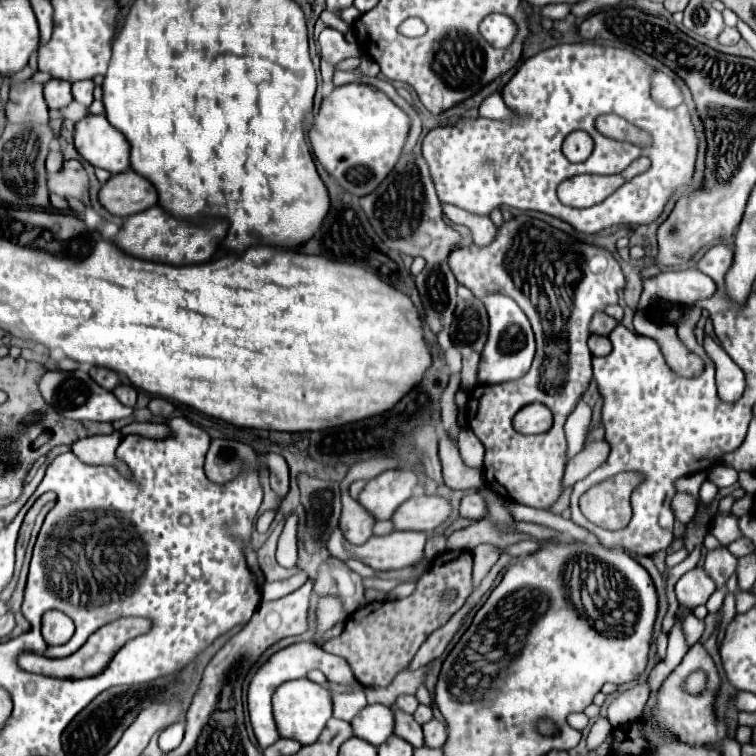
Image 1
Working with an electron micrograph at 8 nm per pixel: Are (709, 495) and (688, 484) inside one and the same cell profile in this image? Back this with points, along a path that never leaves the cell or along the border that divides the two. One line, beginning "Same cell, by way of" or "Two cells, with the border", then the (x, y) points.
Two cells, with the border (701, 501), (699, 496), (699, 490), (702, 486), (702, 483), (705, 480), (707, 480)

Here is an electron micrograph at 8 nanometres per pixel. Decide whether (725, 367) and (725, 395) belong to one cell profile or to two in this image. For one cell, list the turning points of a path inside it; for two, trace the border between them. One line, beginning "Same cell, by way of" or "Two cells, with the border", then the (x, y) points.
Same cell, by way of (722, 381)

